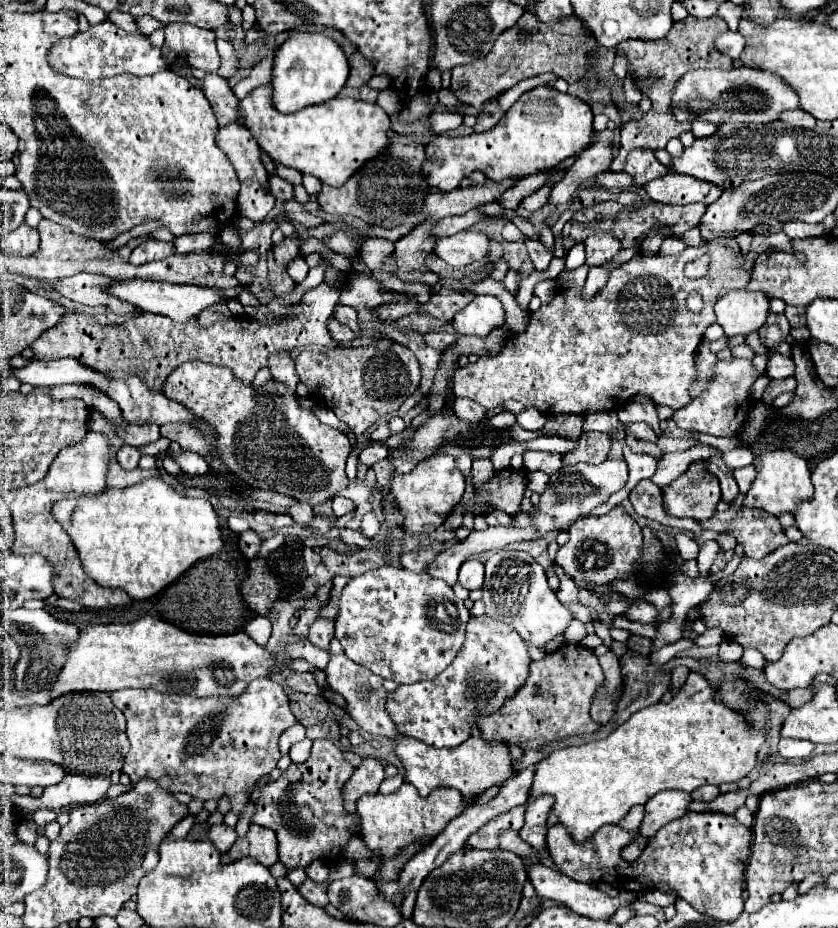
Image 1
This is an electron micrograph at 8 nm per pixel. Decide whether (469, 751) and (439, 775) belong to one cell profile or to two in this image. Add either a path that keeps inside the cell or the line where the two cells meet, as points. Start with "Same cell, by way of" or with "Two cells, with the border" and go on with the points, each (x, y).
Same cell, by way of (452, 757)

